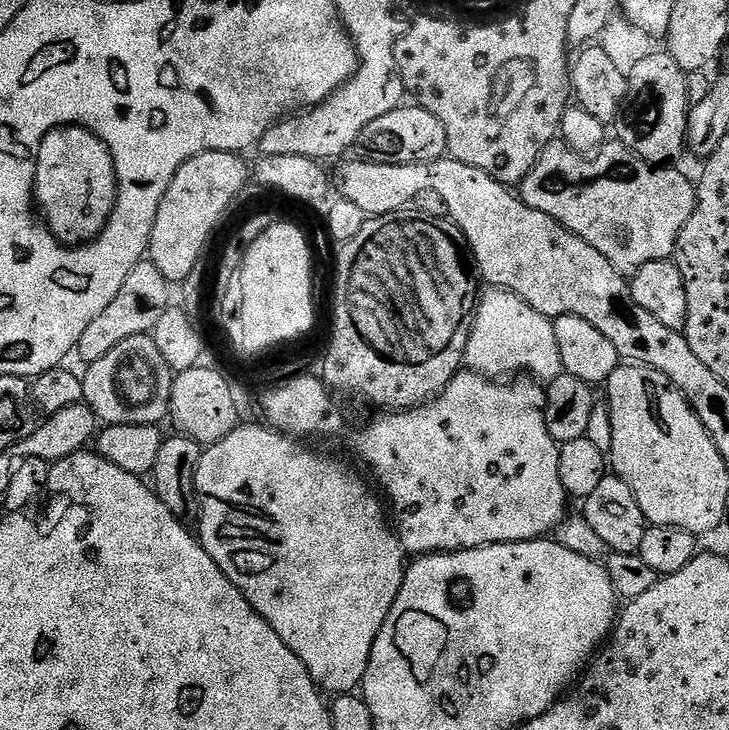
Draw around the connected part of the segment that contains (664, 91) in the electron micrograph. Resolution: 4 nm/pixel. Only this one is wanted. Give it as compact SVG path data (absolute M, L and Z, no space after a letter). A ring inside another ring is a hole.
M667 54L642 58L638 66L627 73L628 98L614 121L615 139L648 164L667 165L686 148L688 138L689 101L684 101L686 73Z

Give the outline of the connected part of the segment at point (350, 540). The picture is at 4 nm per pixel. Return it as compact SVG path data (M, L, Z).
M241 423L233 432L226 434L226 438L222 438L217 444L207 445L201 451L200 460L196 463L196 498L198 521L200 520L198 539L206 554L214 558L216 565L226 574L226 578L230 578L230 582L234 582L236 589L246 597L250 606L254 606L256 613L266 618L266 622L270 622L274 634L278 634L278 638L282 638L282 642L286 642L286 646L290 646L290 650L298 654L298 658L304 663L317 685L325 693L348 694L359 689L364 683L374 642L402 590L406 571L406 553L400 545L395 527L386 515L385 505L375 491L372 493L358 477L351 476L346 469L339 468L334 461L327 460L326 457L319 456L308 448L303 448L300 445L303 443L297 442L291 435L277 432L275 428L265 426L263 423L260 424Z

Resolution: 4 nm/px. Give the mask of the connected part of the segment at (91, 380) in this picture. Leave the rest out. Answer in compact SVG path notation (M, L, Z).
M151 334L131 336L126 342L118 342L110 354L87 365L83 373L84 398L97 421L110 424L155 424L169 415L172 407L172 368L158 351L158 342Z

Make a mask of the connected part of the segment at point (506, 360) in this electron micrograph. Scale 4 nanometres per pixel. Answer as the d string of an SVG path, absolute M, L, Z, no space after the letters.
M492 288L485 296L483 293L479 297L466 342L464 364L467 371L489 378L527 374L537 381L551 382L564 372L552 320L538 314L538 310L531 308L522 298L502 288Z

